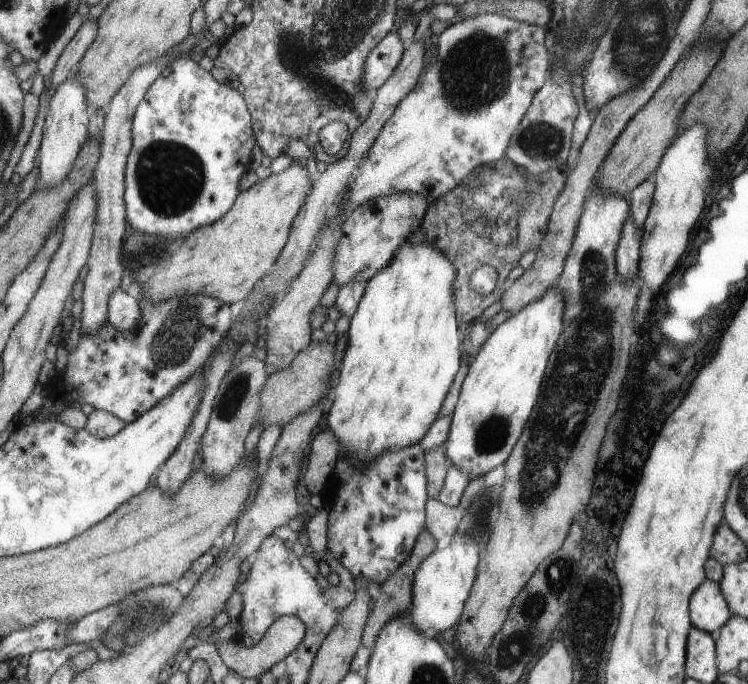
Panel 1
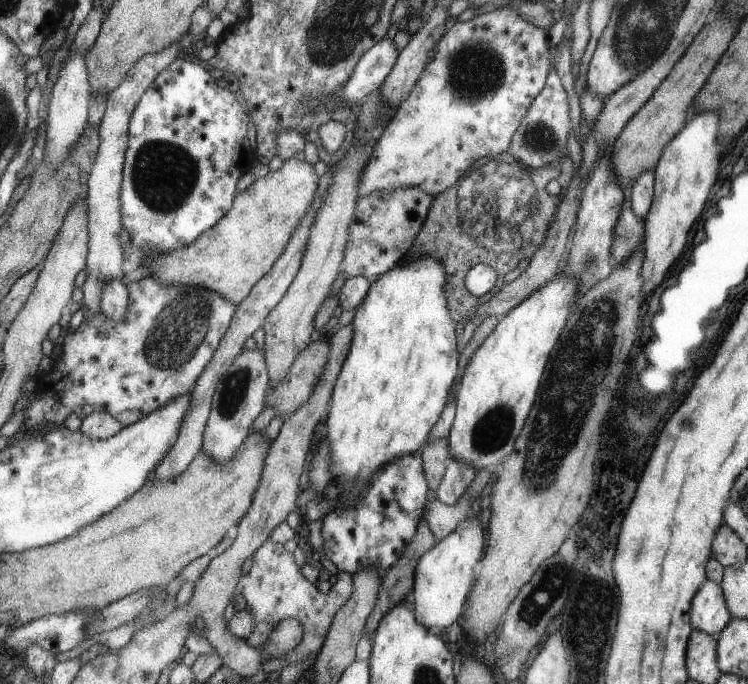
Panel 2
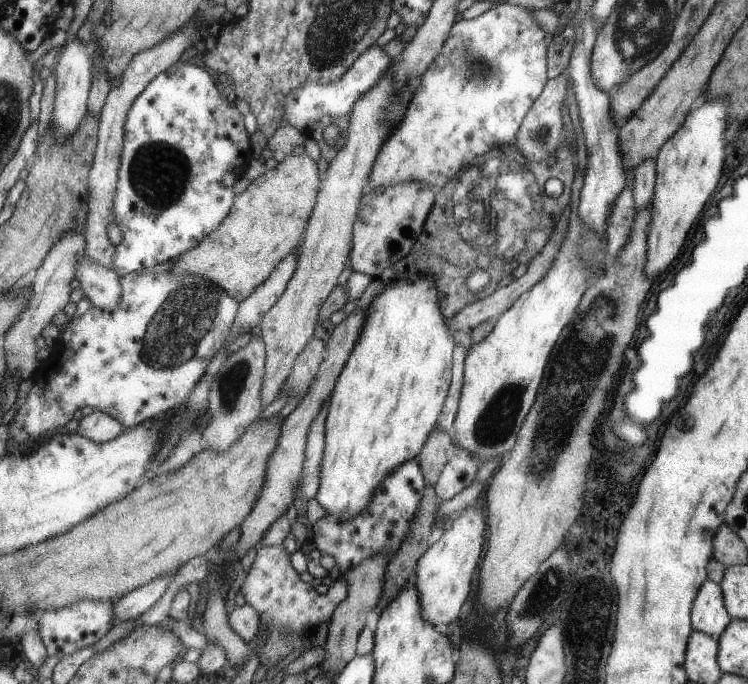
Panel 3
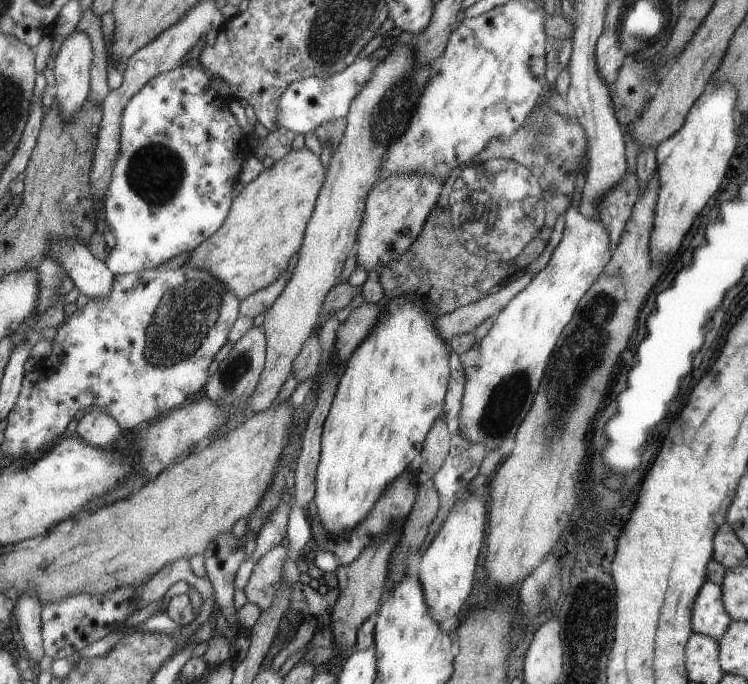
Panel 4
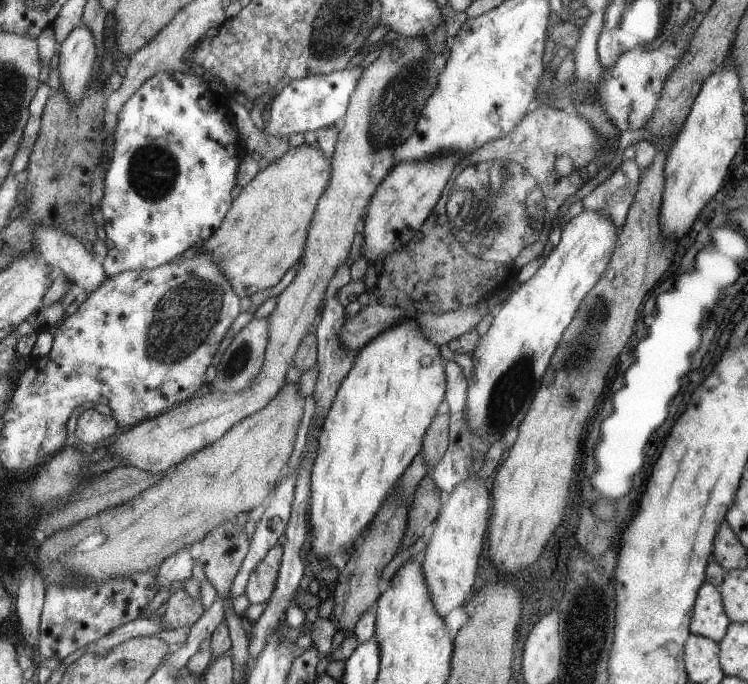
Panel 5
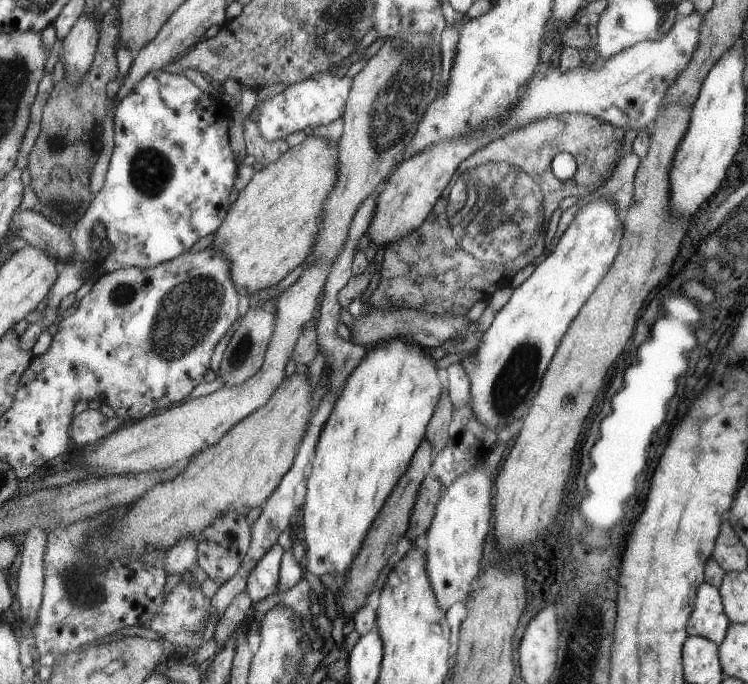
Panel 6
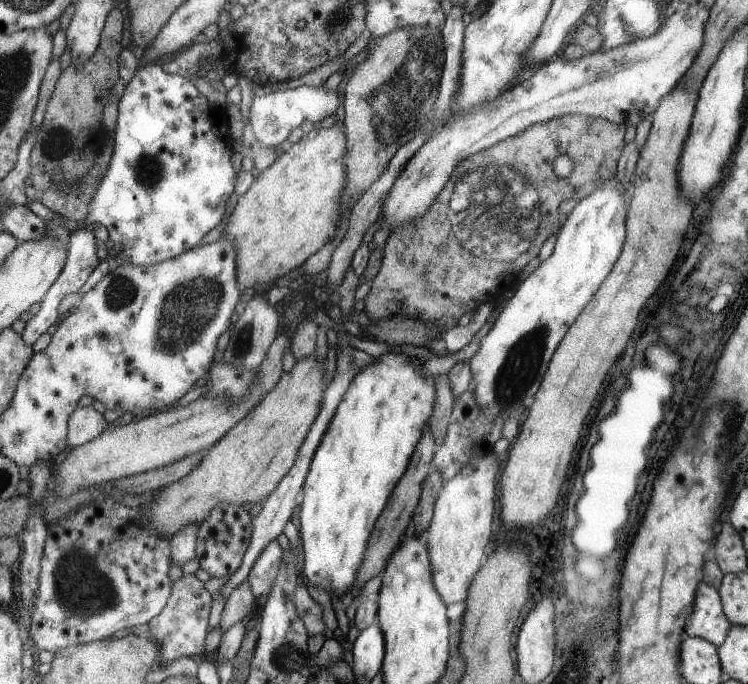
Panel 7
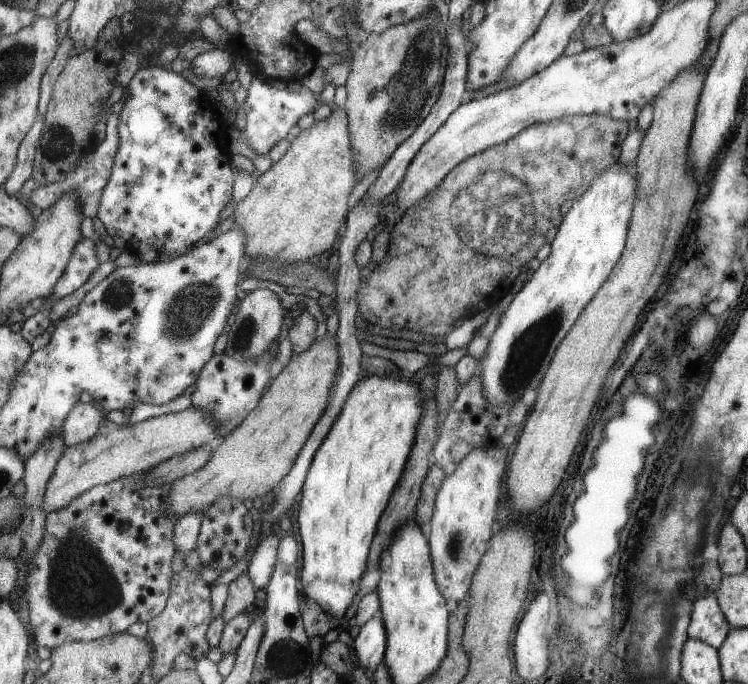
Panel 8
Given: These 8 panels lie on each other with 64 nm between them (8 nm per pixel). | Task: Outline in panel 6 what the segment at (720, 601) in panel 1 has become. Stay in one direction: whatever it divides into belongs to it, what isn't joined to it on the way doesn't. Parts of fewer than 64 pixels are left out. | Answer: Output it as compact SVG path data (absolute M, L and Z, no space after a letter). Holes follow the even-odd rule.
M710 584L699 588L699 600L695 600L695 612L691 612L691 624L687 632L721 644L729 630L730 619L723 612L721 593Z

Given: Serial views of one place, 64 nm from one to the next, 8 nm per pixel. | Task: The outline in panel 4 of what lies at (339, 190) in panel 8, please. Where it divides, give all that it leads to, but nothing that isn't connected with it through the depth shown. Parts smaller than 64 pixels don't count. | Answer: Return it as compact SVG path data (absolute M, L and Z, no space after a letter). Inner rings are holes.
M306 147L287 152L274 162L272 167L263 169L261 174L243 186L239 194L235 196L230 214L226 216L222 226L195 247L182 266L203 270L203 272L211 273L211 276L218 277L235 296L239 297L239 300L269 286L285 270L293 254L301 250L306 224L310 220L310 215L313 214L314 203L317 202L318 192L325 178L326 171L321 160Z

